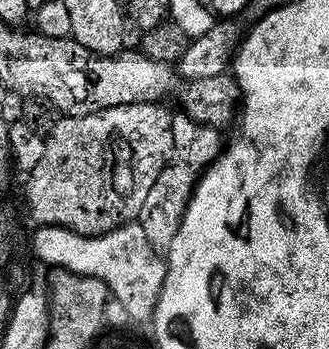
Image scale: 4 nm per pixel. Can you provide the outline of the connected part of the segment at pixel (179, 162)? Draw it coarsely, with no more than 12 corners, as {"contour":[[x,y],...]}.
{"contour":[[175,116],[171,155],[140,224],[173,243],[199,180],[222,152],[217,130]]}

